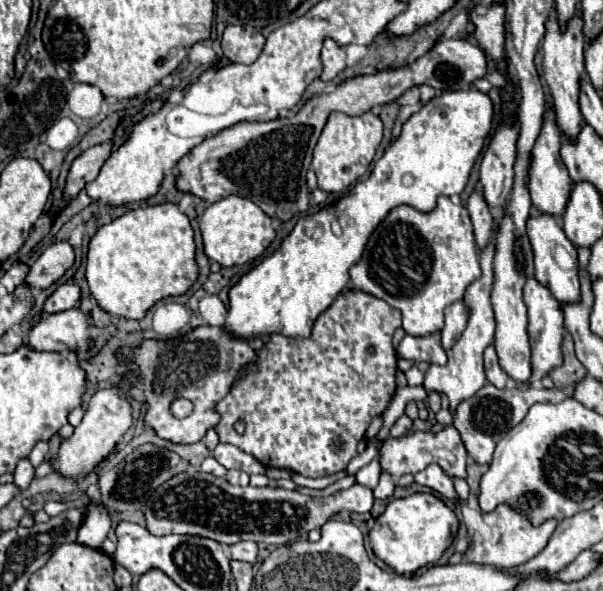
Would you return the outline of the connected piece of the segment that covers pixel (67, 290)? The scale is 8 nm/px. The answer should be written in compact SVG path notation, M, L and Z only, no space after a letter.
M64 283L46 299L44 311L60 313L60 311L76 307L78 301L80 301L80 287L74 283Z

